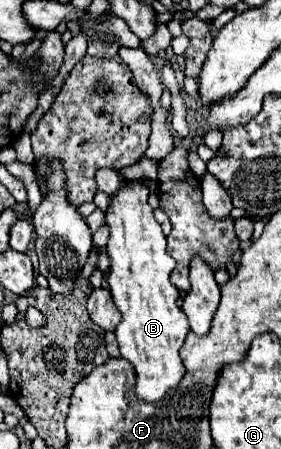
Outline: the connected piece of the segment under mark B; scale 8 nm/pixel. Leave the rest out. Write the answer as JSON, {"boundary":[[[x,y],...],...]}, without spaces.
{"boundary":[[[126,185],[112,197],[106,211],[110,239],[106,251],[110,255],[108,287],[116,307],[122,313],[122,323],[116,327],[120,353],[136,369],[134,391],[140,401],[162,401],[168,391],[180,385],[186,369],[180,359],[180,349],[190,331],[186,313],[178,307],[180,291],[170,281],[170,271],[176,261],[166,253],[166,237],[148,205],[148,189],[144,185]]]}

